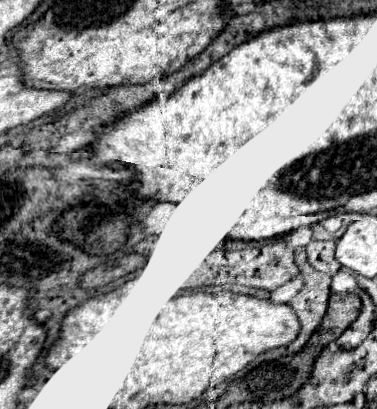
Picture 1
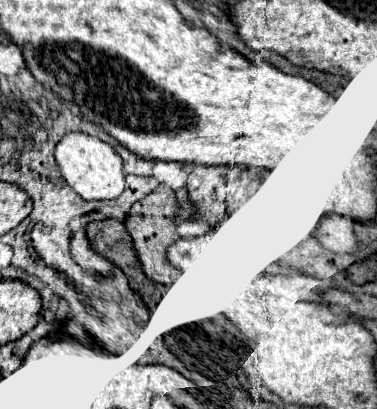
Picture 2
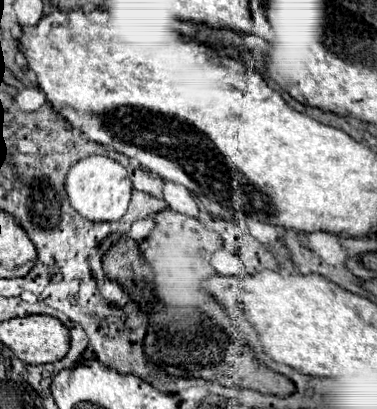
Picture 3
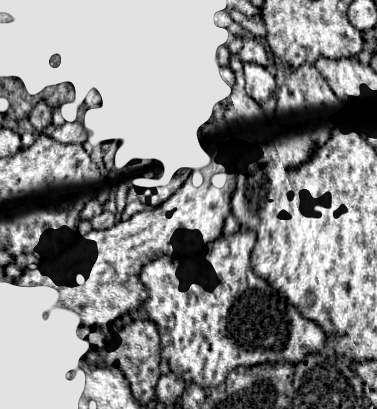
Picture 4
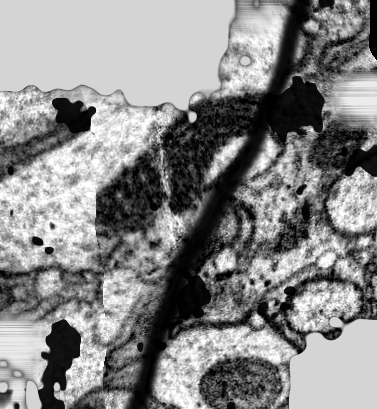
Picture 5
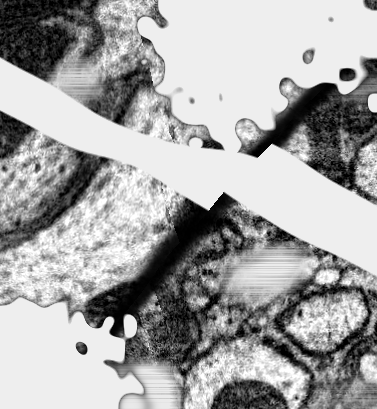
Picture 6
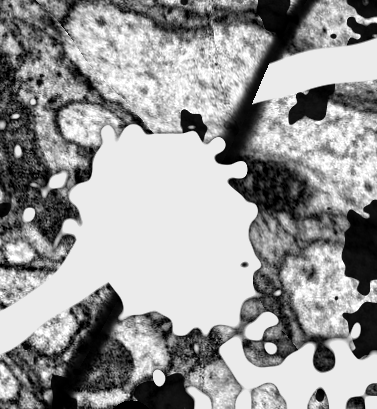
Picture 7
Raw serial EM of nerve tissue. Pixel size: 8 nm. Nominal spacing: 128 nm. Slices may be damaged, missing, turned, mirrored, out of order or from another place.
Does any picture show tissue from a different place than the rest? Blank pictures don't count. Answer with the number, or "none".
4

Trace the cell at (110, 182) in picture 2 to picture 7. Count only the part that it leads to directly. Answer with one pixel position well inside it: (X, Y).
(86, 124)

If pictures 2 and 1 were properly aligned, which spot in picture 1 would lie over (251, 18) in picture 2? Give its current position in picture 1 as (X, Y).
(168, 38)

